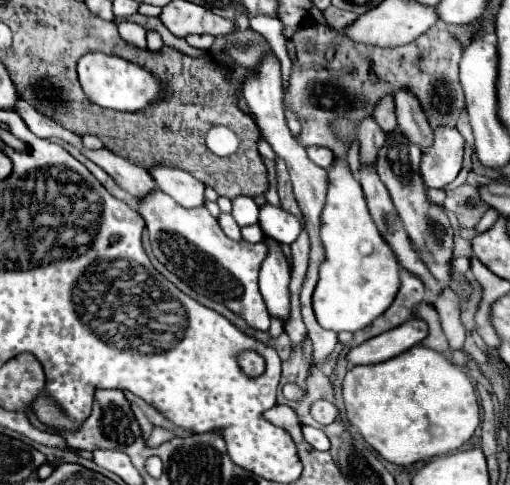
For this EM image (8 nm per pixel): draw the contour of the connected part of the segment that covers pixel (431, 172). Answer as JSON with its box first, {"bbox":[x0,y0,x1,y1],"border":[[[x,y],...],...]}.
{"bbox":[421,125,465,189],"border":[[[439,125],[433,135],[433,143],[423,147],[421,153],[421,177],[427,189],[445,189],[461,171],[465,139],[449,125]]]}

